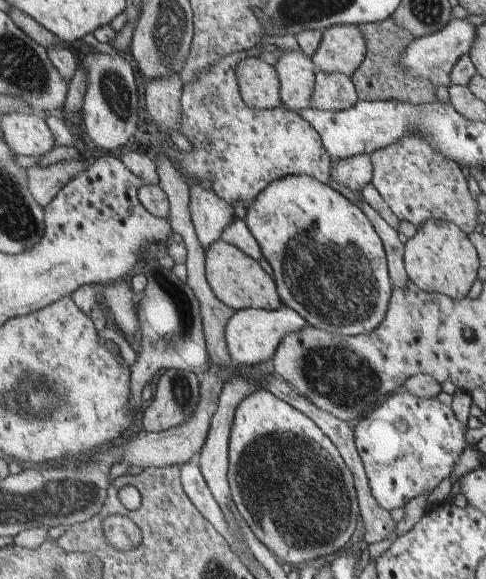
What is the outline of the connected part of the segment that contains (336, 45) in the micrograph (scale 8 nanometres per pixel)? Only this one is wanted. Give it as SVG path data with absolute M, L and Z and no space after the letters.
M339 24L324 30L324 36L312 57L319 70L352 76L364 62L368 45L360 26Z

